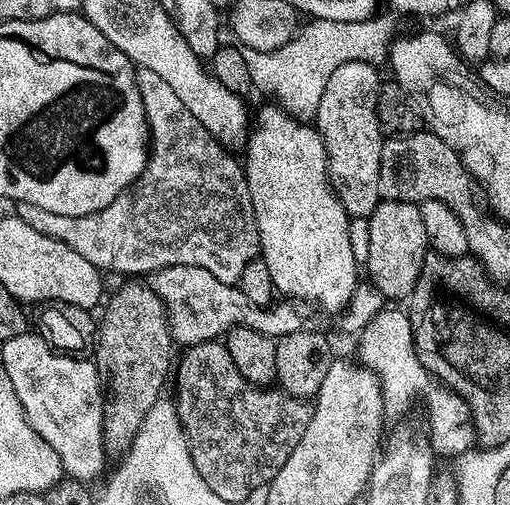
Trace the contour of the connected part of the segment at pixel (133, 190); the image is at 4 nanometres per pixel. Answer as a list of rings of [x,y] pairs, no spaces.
[[[137,68],[137,85],[149,127],[149,160],[141,179],[95,214],[51,214],[43,206],[23,202],[16,216],[39,234],[71,246],[105,274],[122,272],[125,278],[141,278],[161,268],[199,266],[211,270],[219,282],[237,284],[243,266],[258,259],[261,251],[242,161],[207,134],[203,122],[183,106],[155,70]]]

